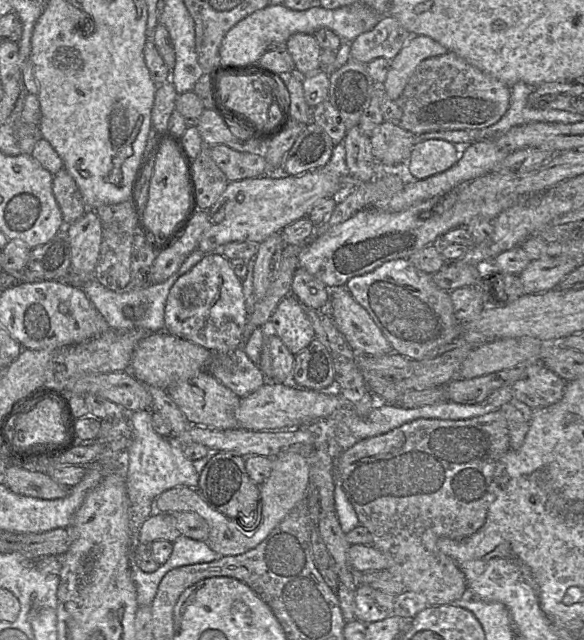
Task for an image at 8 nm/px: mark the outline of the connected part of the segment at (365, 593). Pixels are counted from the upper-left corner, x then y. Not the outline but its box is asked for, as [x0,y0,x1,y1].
[355,585,395,623]

